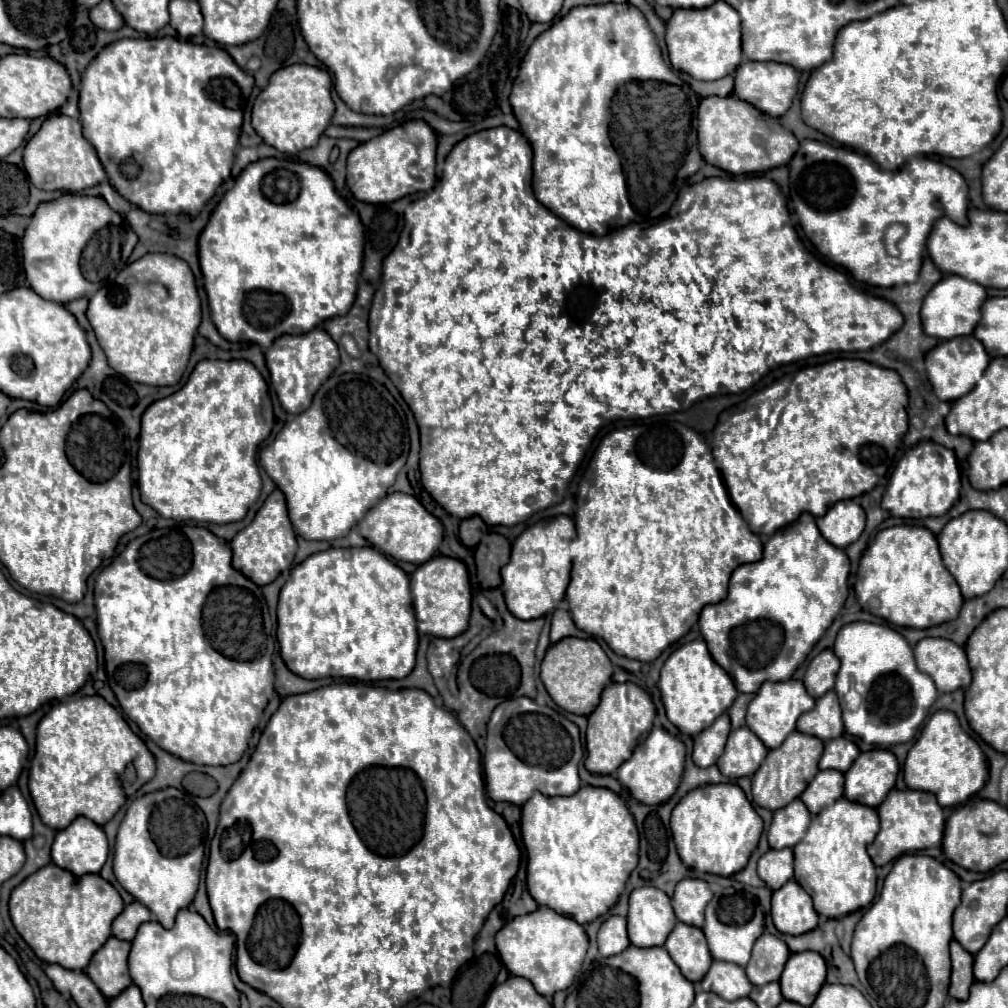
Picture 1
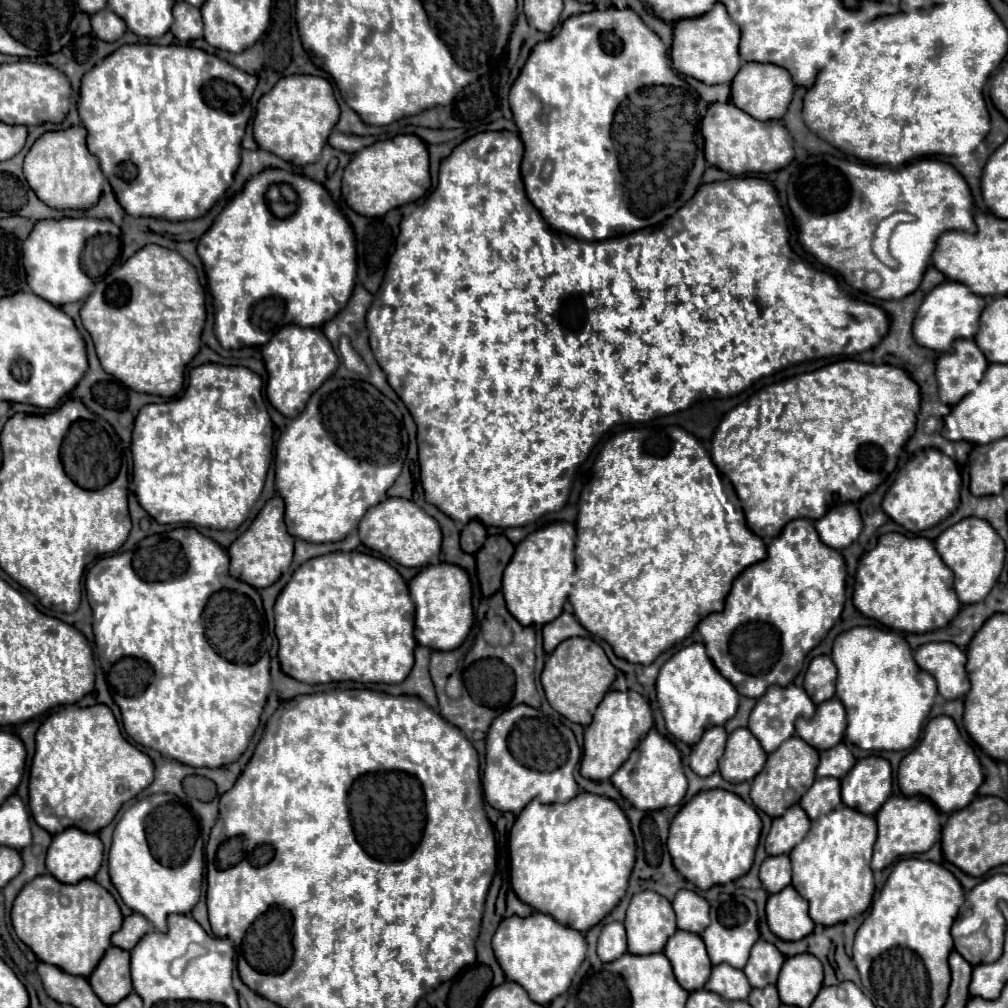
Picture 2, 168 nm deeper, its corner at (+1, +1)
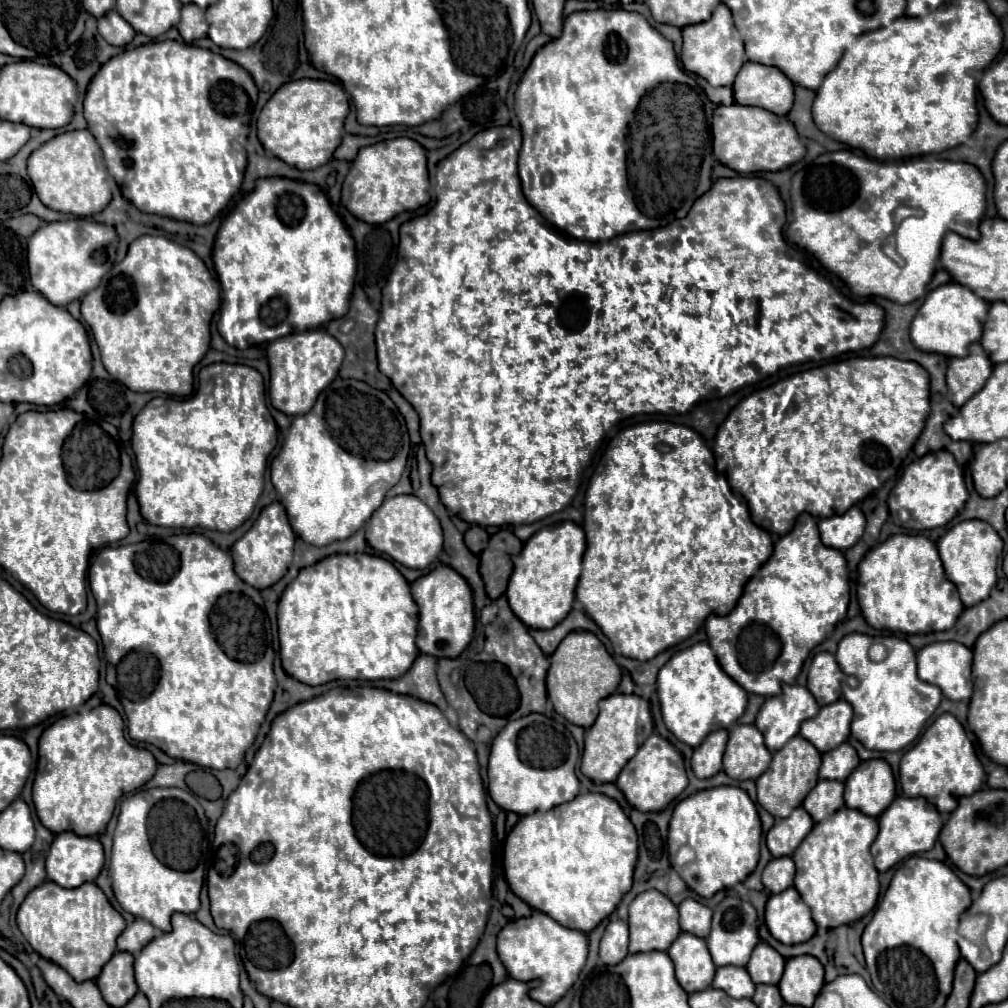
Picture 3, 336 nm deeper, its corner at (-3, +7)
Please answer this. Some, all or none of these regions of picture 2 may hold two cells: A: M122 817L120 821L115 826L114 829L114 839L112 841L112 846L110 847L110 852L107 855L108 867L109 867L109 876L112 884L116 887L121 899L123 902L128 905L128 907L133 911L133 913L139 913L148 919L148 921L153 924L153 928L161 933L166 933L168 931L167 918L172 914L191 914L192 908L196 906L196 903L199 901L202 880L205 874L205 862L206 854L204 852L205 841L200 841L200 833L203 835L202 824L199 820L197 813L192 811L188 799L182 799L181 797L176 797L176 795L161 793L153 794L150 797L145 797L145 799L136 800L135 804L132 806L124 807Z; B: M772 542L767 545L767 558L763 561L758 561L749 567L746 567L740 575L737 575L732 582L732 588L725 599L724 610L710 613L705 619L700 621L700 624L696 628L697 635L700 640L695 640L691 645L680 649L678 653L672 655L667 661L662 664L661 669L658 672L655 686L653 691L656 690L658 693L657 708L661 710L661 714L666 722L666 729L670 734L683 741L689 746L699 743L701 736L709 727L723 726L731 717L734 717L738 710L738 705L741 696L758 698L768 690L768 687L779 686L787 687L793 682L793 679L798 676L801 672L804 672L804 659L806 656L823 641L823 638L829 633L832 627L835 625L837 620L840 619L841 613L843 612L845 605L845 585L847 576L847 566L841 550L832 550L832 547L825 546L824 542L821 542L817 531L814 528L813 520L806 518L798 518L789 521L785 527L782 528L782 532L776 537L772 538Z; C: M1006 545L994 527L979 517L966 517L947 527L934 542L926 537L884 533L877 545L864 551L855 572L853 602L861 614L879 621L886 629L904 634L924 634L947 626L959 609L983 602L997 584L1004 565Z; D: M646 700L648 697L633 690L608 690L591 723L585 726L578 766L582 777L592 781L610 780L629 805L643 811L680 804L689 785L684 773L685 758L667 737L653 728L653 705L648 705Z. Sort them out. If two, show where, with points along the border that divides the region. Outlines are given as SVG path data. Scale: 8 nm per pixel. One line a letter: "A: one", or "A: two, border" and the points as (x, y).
A: one
B: two, border (699, 640), (703, 643), (707, 656), (716, 669), (740, 696)
C: two, border (933, 542), (935, 551), (952, 572), (953, 588), (957, 598), (963, 605)
D: two, border (652, 728), (611, 775), (610, 779)

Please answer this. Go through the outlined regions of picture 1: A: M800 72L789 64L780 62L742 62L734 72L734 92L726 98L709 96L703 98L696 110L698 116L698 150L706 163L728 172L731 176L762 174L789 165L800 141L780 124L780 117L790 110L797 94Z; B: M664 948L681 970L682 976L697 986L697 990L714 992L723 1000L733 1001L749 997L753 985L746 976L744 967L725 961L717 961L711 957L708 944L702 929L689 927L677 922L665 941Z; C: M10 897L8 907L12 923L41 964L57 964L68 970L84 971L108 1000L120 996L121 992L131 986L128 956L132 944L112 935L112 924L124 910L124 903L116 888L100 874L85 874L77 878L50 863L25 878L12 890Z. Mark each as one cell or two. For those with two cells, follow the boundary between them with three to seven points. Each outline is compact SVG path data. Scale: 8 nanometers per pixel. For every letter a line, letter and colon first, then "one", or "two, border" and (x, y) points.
A: two, border (732, 95), (750, 103), (765, 114), (779, 119)
B: two, border (714, 960), (706, 973), (697, 985)
C: two, border (111, 934), (92, 954), (84, 971)

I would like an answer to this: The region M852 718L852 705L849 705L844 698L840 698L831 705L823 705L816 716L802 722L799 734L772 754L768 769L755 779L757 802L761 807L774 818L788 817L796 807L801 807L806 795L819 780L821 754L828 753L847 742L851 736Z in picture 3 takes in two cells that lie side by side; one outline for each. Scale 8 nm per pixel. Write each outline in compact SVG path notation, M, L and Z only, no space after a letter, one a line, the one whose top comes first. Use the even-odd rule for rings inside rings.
M840 698L831 705L823 705L816 716L802 722L799 734L821 754L828 753L847 742L851 736L852 718L852 705Z
M800 734L792 737L780 750L772 754L768 769L755 779L757 802L774 818L788 817L796 807L802 806L806 795L817 785L820 766L820 751Z

